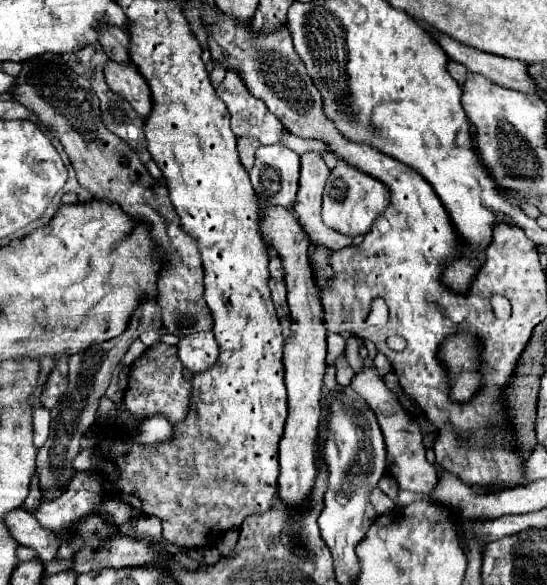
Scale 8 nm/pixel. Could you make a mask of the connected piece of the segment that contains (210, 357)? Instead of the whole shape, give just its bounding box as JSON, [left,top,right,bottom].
[178,332,218,372]

